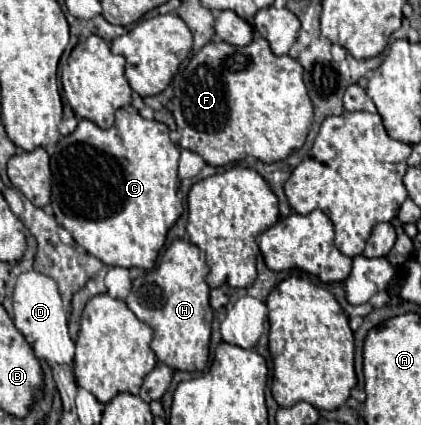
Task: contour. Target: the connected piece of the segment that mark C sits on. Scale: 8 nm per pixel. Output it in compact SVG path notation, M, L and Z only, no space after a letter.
M120 108L114 126L108 130L98 128L90 120L80 120L78 128L58 142L58 150L50 158L54 176L52 208L58 224L72 234L76 244L108 266L138 266L150 270L156 264L168 230L182 214L182 202L176 196L180 150L168 134L166 124L146 120L134 108Z

